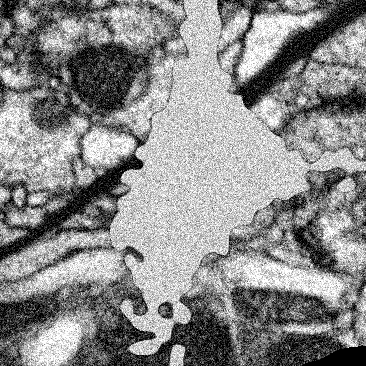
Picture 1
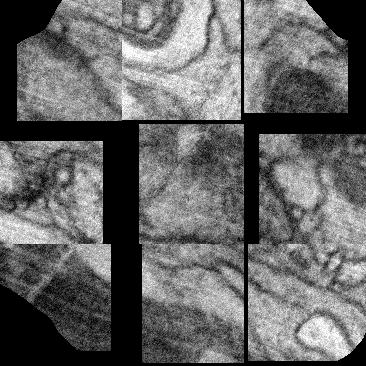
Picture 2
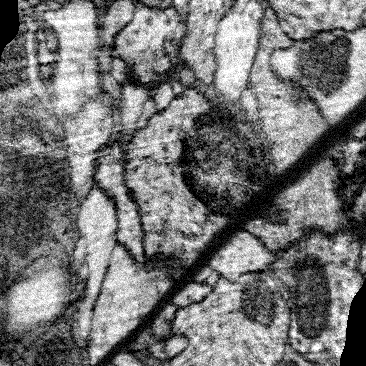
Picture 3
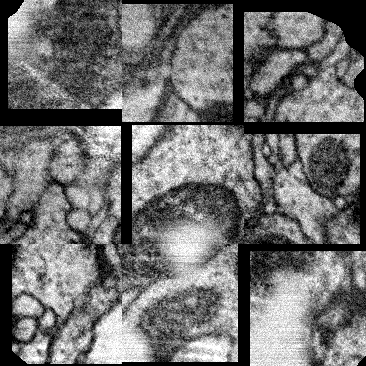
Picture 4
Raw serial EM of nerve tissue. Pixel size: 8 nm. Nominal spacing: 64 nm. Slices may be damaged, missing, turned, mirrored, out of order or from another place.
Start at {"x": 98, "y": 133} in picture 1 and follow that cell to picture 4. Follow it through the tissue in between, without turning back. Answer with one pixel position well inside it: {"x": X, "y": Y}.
{"x": 294, "y": 194}

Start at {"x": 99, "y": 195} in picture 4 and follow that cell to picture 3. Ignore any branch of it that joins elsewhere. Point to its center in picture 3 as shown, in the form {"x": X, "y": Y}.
{"x": 149, "y": 107}

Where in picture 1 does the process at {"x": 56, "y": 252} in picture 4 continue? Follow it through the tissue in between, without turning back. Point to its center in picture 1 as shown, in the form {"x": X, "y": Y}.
{"x": 332, "y": 243}

